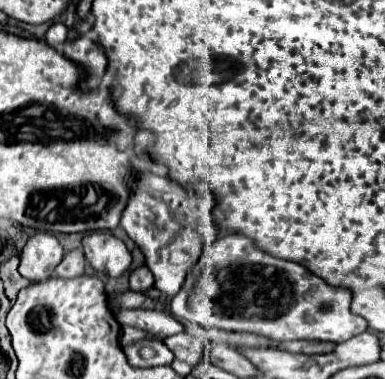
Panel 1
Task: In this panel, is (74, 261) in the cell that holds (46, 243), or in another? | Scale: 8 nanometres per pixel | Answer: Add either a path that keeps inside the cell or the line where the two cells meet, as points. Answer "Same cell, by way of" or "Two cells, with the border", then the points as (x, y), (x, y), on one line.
Two cells, with the border (55, 275), (54, 270), (58, 267), (58, 264), (60, 264), (60, 262), (63, 260), (65, 251)

